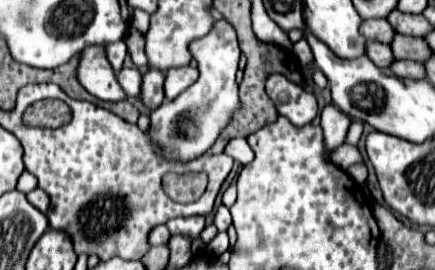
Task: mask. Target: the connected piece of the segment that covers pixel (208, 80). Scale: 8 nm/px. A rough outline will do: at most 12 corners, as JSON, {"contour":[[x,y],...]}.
{"contour":[[216,21],[190,45],[200,77],[150,113],[174,159],[212,147],[238,109],[241,50]]}

